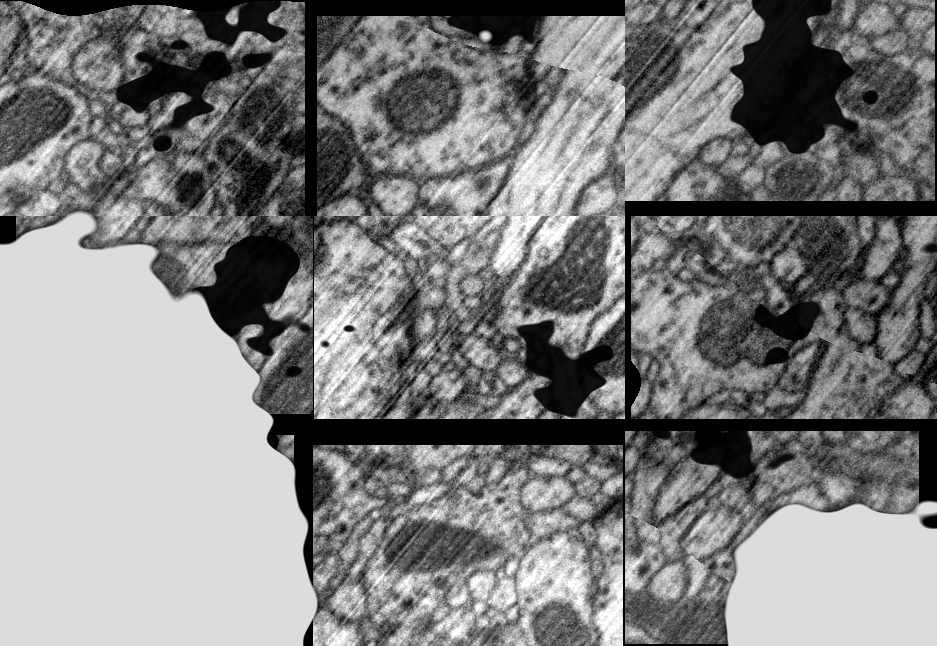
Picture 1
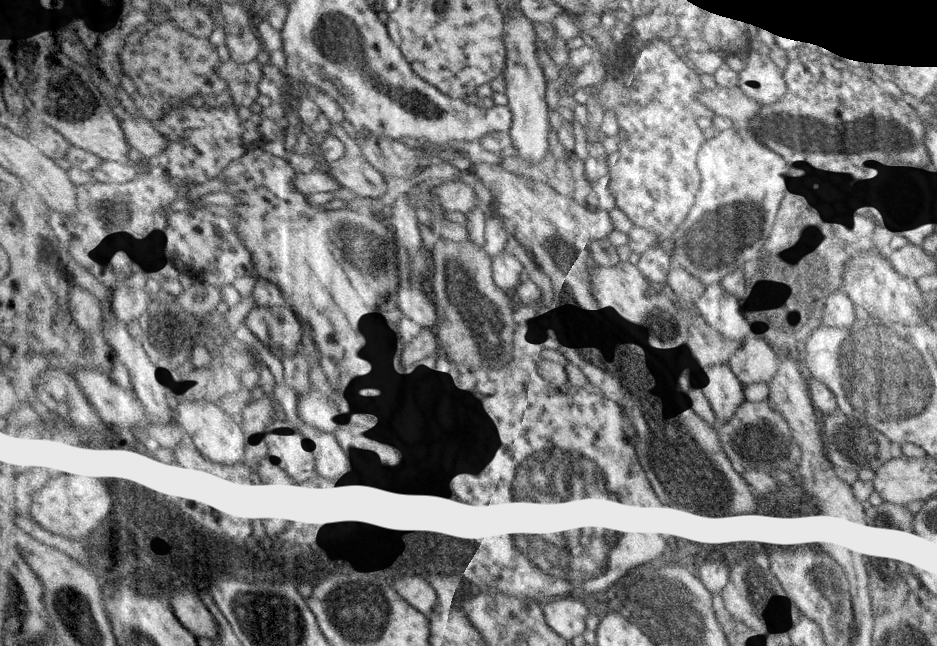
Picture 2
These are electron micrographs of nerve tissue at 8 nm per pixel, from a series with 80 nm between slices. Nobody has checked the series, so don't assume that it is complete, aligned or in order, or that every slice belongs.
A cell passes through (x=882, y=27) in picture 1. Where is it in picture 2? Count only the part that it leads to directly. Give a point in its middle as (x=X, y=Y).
(x=144, y=137)

